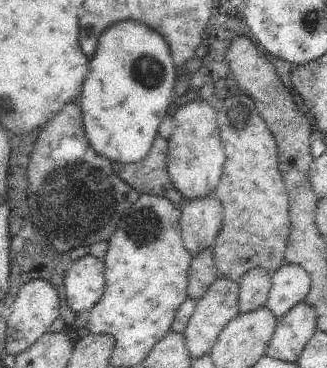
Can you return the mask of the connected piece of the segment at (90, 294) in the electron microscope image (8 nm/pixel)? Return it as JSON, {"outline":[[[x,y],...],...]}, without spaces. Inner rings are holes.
{"outline":[[[90,253],[78,259],[65,274],[66,300],[68,306],[77,314],[89,313],[104,292],[104,260]]]}

